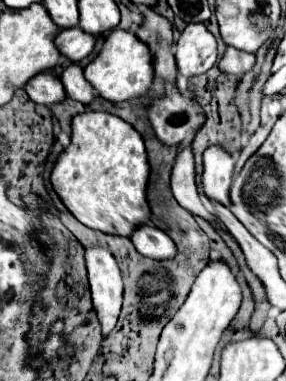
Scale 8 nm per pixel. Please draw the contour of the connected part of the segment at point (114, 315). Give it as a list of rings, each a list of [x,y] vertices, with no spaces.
[[[84,247],[88,283],[92,293],[92,303],[102,323],[102,335],[108,335],[120,313],[122,305],[122,275],[114,255],[106,247]]]

